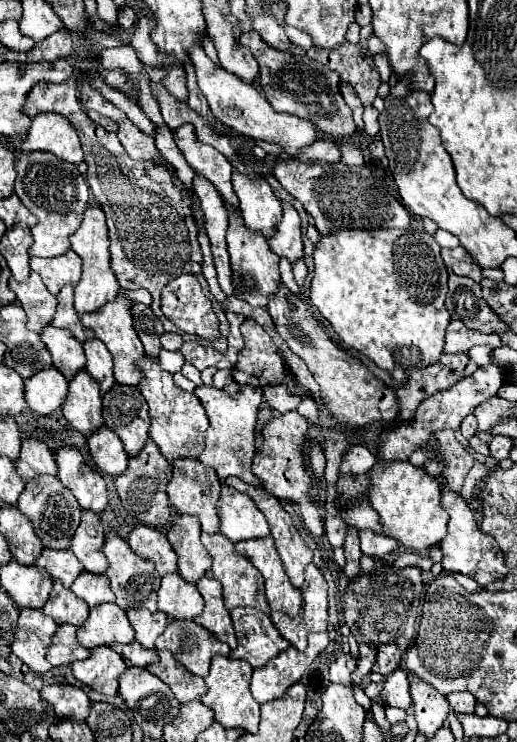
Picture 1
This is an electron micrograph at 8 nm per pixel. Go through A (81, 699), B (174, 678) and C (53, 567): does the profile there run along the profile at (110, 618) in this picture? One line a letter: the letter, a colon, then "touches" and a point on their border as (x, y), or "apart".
A: apart
B: apart
C: apart

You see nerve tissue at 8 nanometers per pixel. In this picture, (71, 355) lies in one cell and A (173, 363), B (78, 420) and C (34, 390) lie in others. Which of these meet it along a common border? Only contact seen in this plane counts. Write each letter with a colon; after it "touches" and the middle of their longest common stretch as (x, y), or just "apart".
A: apart
B: touches (76, 372)
C: touches (60, 372)

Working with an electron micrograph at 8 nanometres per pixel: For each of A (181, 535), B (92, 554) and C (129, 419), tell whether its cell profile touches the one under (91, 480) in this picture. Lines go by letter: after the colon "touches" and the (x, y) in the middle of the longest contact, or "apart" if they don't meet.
A: apart
B: touches (91, 510)
C: apart

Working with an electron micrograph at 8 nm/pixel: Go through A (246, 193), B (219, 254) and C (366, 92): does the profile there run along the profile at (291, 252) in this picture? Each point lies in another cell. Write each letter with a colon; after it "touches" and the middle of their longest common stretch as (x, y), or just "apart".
A: touches (278, 224)
B: apart
C: apart

